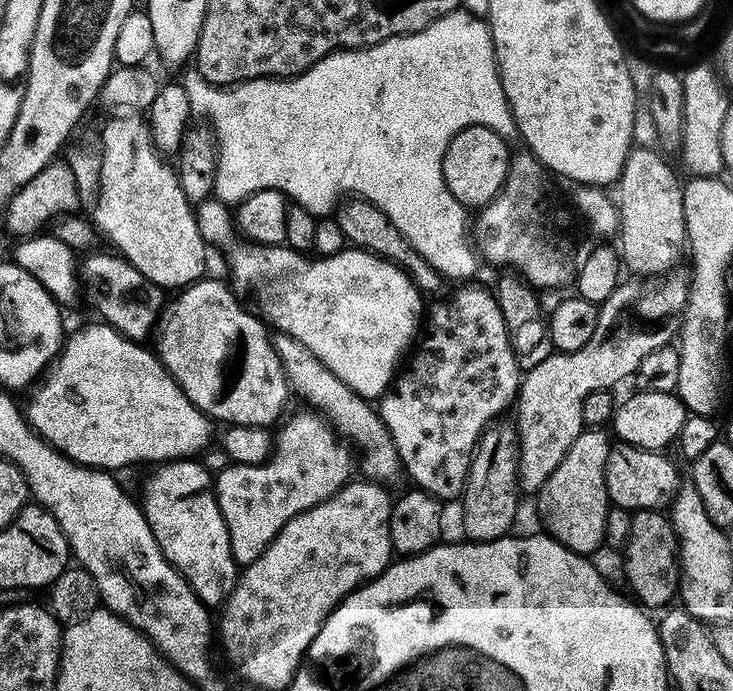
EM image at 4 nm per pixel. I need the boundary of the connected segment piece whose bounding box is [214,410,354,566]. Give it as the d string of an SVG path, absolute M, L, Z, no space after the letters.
M307 411L289 415L283 421L284 429L274 436L274 451L263 464L232 462L227 465L229 468L215 473L216 501L230 534L230 550L237 565L253 564L290 518L322 503L353 479L353 449L319 411Z

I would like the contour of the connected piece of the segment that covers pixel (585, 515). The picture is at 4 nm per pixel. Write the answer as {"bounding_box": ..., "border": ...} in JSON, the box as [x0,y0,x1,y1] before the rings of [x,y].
{"bounding_box":[535,427,610,554],"border":[[[589,427],[574,438],[574,446],[566,450],[566,458],[558,462],[558,470],[546,478],[535,497],[536,508],[540,511],[543,531],[572,552],[593,554],[604,544],[607,512],[610,507],[606,486],[606,462],[610,447],[610,436],[599,427]]]}

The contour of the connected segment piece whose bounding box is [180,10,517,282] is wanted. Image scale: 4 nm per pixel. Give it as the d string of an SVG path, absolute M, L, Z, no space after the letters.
M464 11L447 12L416 32L391 36L380 43L365 45L362 48L334 51L316 63L309 64L303 72L297 72L296 75L287 78L259 76L238 84L221 86L207 82L194 66L187 67L184 70L186 72L180 77L180 83L186 93L190 113L195 119L198 117L210 120L208 122L213 129L214 139L217 143L215 186L213 188L215 197L225 204L232 204L232 202L238 204L250 193L260 189L276 188L279 192L284 193L295 207L307 208L311 216L323 218L328 211L329 215L341 203L342 198L351 194L361 200L369 200L378 210L382 210L382 214L386 214L386 218L390 222L394 222L394 226L400 231L402 238L406 238L406 242L410 242L410 246L414 250L418 250L418 254L422 254L422 258L426 258L426 262L430 262L430 266L434 266L434 270L440 273L441 277L448 279L449 276L452 280L460 280L456 282L471 281L475 277L472 275L476 272L478 253L470 235L469 213L450 194L444 181L442 162L446 154L446 146L454 138L454 134L475 124L486 126L505 138L515 137L517 131L508 99L502 90L500 69L496 66L496 51L492 45L492 31L481 17L479 20L478 17L471 16L470 13Z

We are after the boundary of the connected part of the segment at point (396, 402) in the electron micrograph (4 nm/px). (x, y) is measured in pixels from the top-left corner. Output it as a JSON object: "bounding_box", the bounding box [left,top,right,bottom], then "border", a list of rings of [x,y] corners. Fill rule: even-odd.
{"bounding_box":[378,282,522,501],"border":[[[476,282],[460,286],[453,296],[440,300],[426,312],[426,330],[419,337],[408,369],[392,380],[378,400],[380,420],[400,456],[403,471],[408,471],[412,484],[441,501],[455,500],[464,491],[468,468],[476,446],[488,426],[504,411],[513,407],[520,390],[522,371],[511,348],[510,334],[499,303],[491,291],[479,288]]]}

